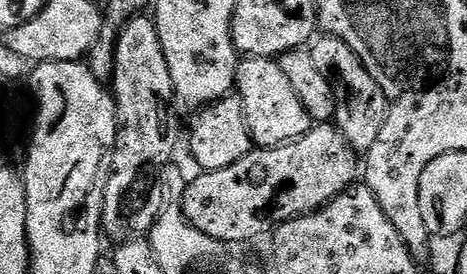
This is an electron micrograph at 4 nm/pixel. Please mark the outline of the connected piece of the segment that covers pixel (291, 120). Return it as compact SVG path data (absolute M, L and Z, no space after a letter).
M243 57L235 66L234 92L241 99L245 111L245 123L251 132L252 142L261 149L276 149L279 145L287 145L299 137L303 137L312 129L313 122L301 99L297 99L297 91L289 84L285 71L281 71L278 60L270 57Z

